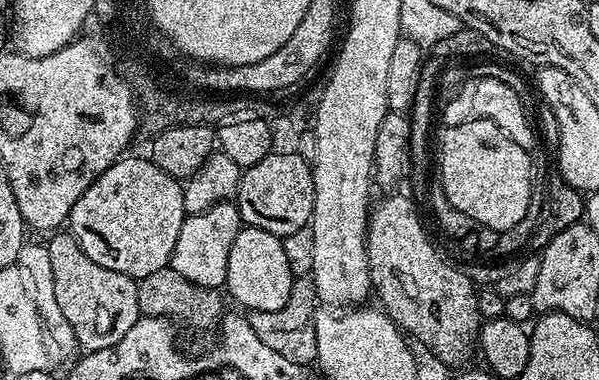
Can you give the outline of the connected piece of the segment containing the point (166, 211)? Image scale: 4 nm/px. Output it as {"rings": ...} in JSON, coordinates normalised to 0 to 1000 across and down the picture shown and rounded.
{"rings":[[[217,411],[190,424],[187,439],[169,455],[147,503],[127,524],[114,608],[154,692],[235,734],[282,700],[294,618],[314,563],[307,545],[306,479],[267,450],[267,439],[242,411]]]}

